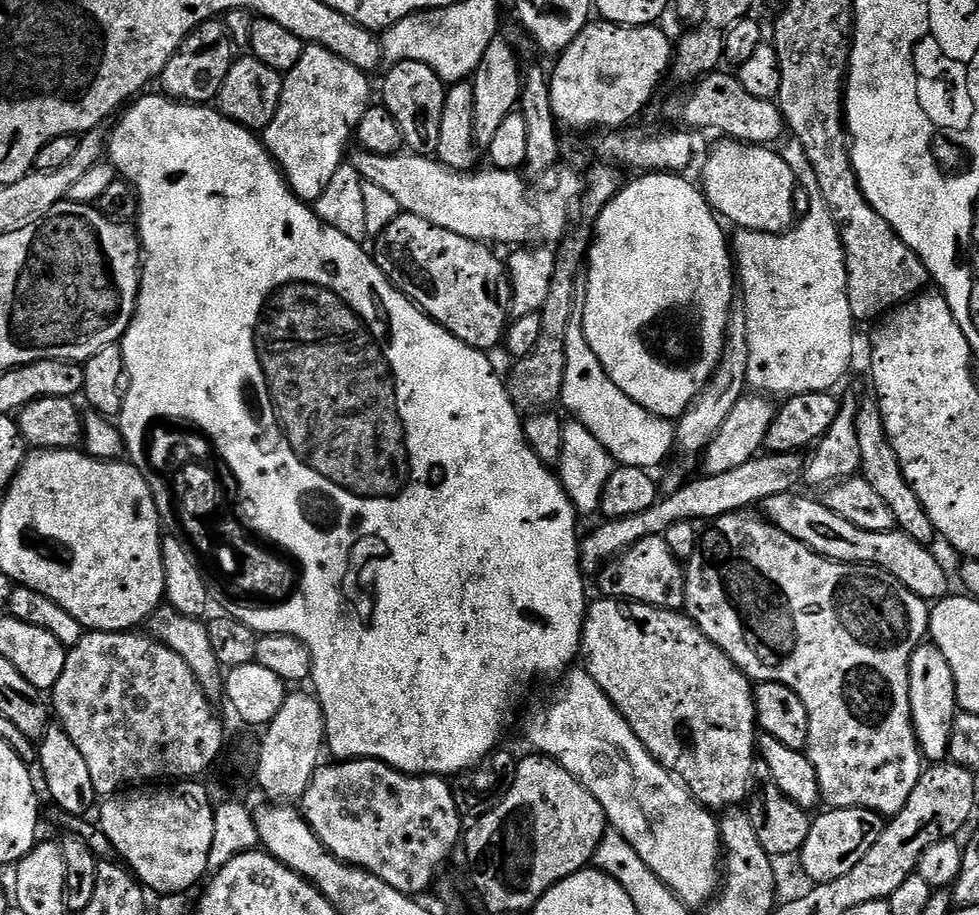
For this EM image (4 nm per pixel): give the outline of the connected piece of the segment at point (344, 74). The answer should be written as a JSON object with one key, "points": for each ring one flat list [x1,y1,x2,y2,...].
{"points":[[305,44,302,58,298,58,298,66,294,66,283,77,284,85,282,86,282,94,280,95,280,101,278,102,278,110,274,114,270,126,263,129,262,143,264,147,268,149,273,160,276,161,277,168,283,172,285,180,288,181,288,185,292,188,292,193,296,195,299,200,305,202,314,202,317,200,322,194,322,190,326,190,326,186,330,186,330,178,334,178,334,170,338,170,338,166,345,163,346,152,344,156,344,150,348,146,348,140,350,144,350,141,354,136,354,130,358,126,358,122,362,122,362,114,366,114,366,110,373,103,372,88,368,85,368,80,370,80,369,73,358,70,354,66,350,66,350,62,338,58,338,54,330,54,330,50,326,50,317,44]]}

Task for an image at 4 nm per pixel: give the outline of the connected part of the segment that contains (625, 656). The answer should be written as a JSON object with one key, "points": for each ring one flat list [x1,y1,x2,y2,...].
{"points":[[615,598,593,599,589,603,588,611,584,613,584,629,580,635,579,655,582,657,582,666,588,672,598,686,610,698,610,702,626,718,630,730,638,734,642,746,663,766,667,772,671,772,681,784,685,784,690,789,693,796,709,810,732,810,737,806,743,805,749,799,750,787,748,783,752,780,752,763,758,760,758,721,756,719,756,703,752,697,754,691,753,681,749,680,736,663,727,656,702,630,694,621,683,611,673,610,671,608,658,608,654,604,637,604,635,602,625,602]]}

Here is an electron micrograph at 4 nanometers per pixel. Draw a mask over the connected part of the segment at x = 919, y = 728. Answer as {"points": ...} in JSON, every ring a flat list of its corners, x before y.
{"points":[[922,642,910,658,908,677,910,678,912,725,916,731,920,755,928,762,947,761,950,726,954,726,954,718,958,711,954,670,950,670,950,662,946,662,946,654,942,654,942,650,938,650,936,644]]}

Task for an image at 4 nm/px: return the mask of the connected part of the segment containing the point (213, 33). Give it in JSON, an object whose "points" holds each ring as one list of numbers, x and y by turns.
{"points":[[216,18,206,20,184,39,174,58,166,62,162,74,158,77,158,84,164,87,161,88,163,95,169,100,178,100,181,104,208,106,222,90,222,82,226,82,226,74,230,74,233,59,234,45,228,36,227,26]]}

